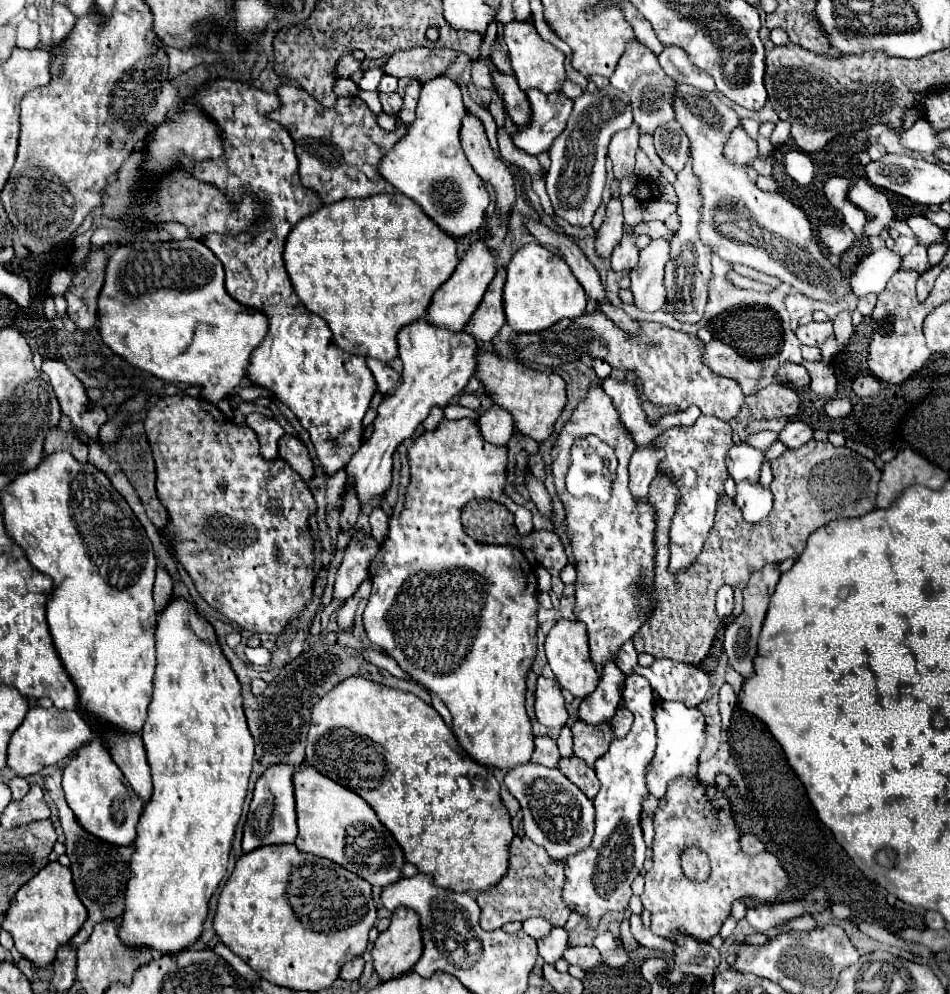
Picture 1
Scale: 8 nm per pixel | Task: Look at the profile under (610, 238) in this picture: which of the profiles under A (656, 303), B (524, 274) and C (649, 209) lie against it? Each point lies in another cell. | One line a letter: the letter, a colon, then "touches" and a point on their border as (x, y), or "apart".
A: apart
B: apart
C: apart

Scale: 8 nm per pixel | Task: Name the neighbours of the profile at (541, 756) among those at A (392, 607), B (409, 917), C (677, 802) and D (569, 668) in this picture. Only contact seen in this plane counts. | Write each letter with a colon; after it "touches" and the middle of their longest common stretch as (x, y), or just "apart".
A: touches (533, 748)
B: apart
C: apart
D: apart

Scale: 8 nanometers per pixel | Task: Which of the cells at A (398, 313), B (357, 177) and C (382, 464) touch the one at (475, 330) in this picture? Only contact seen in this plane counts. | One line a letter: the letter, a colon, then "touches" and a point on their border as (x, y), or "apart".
A: apart
B: apart
C: touches (470, 335)

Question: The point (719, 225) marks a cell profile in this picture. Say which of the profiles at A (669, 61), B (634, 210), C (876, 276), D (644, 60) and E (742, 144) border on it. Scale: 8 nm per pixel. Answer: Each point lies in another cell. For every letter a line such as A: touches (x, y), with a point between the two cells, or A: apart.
A: touches (695, 87)
B: apart
C: touches (849, 285)
D: touches (671, 101)
E: touches (725, 154)

